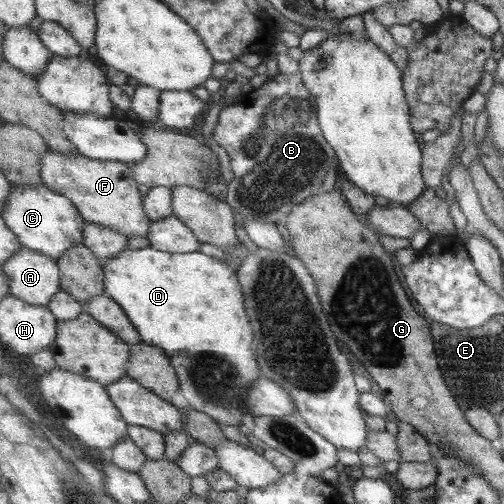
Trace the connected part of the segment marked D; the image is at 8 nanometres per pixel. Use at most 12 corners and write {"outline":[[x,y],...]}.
{"outline":[[148,244],[106,294],[188,405],[251,425],[261,376],[233,267]]}

